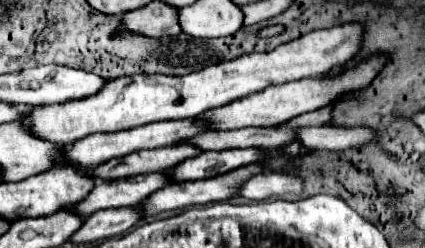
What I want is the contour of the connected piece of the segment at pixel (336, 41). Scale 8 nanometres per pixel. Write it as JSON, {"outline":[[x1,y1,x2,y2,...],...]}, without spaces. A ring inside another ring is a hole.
{"outline":[[347,23,347,27,335,27,327,31,311,31,283,47,269,53,245,55,243,59,233,59,231,63,219,63,215,67,205,67,201,71,189,73,185,77,169,75,123,75,109,79,95,95,83,99,71,99,65,103,37,105,27,111,21,125,35,137,51,143,73,143,91,133,123,131,155,121,191,119,211,107,221,107,233,99,263,91,269,85,297,81,305,77,323,75,327,67,335,63,345,63,355,53,355,35,359,27]]}

